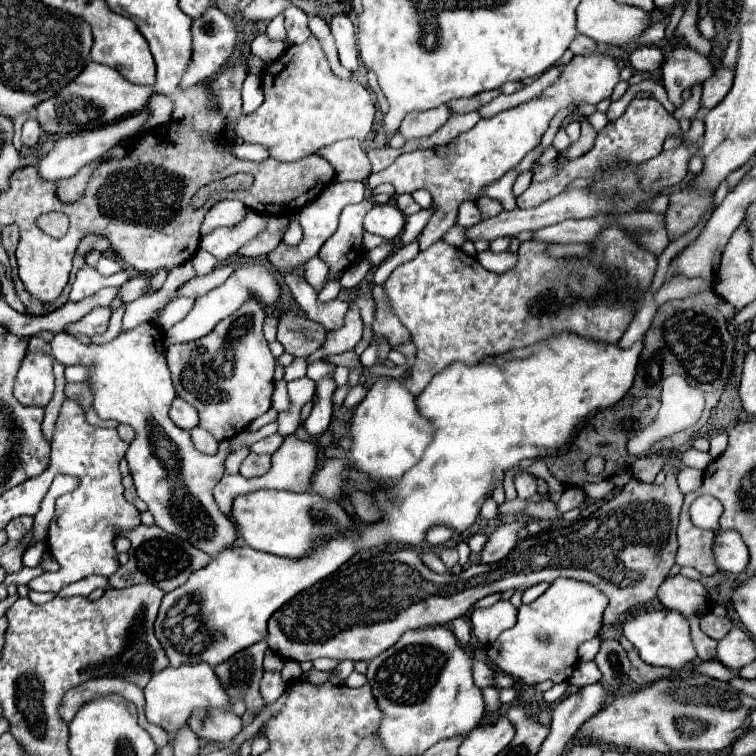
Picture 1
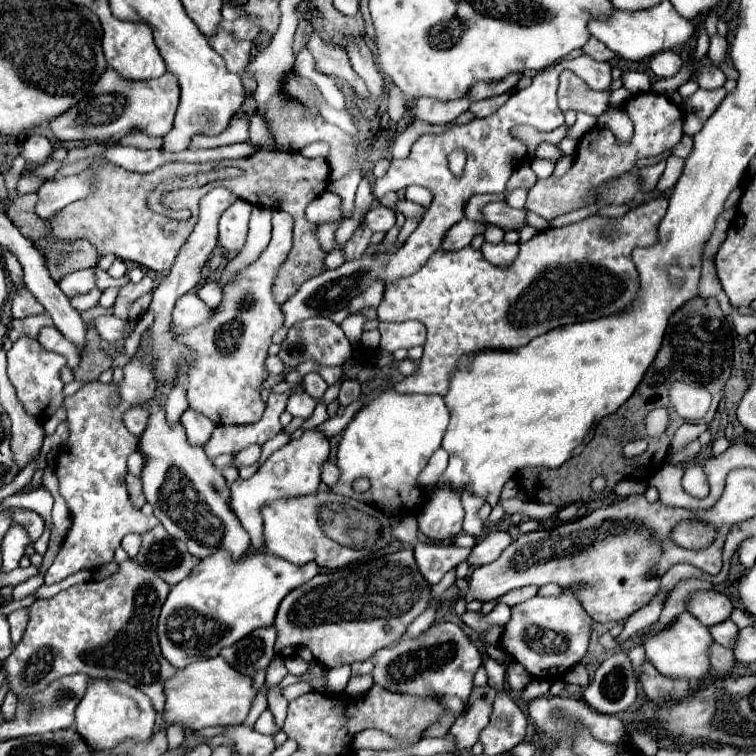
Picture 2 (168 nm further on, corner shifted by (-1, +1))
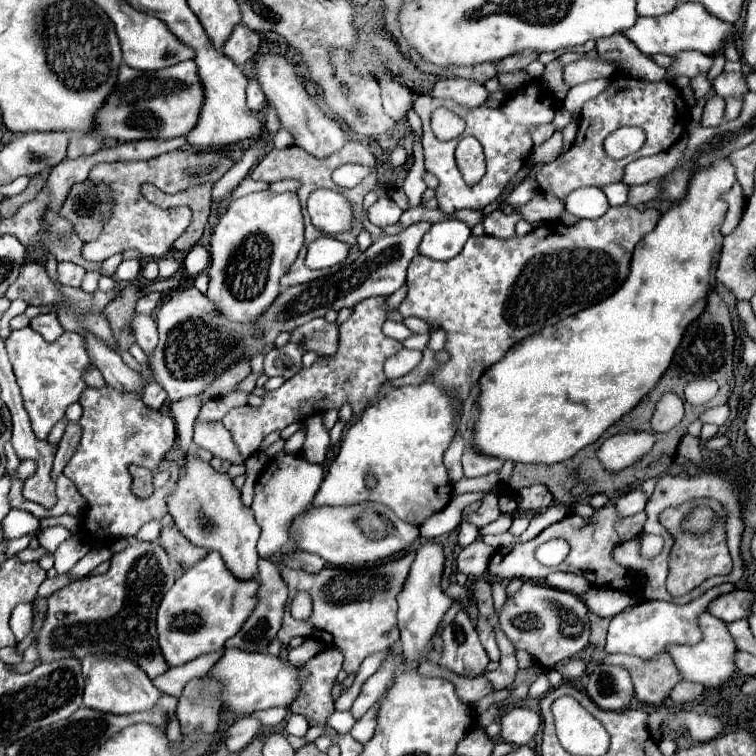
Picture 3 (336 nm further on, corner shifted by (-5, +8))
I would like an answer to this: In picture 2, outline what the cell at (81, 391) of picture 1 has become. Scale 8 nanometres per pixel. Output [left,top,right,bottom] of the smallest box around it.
[75,327,113,383]

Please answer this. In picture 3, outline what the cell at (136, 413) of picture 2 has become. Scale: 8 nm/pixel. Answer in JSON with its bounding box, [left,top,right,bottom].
[143,382,167,410]

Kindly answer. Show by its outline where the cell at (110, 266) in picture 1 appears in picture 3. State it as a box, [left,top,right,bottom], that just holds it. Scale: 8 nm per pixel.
[115,260,141,282]

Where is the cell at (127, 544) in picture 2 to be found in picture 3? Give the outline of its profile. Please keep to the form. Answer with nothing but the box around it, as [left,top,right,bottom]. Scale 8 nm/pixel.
[135,520,161,542]

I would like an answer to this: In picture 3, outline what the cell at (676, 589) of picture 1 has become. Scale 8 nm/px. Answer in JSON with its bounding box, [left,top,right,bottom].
[709,590,753,624]

